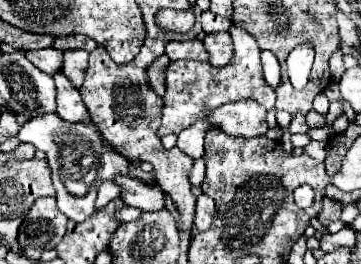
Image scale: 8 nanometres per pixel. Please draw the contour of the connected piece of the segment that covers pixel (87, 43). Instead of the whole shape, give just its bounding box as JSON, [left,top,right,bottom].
[53,35,97,53]

